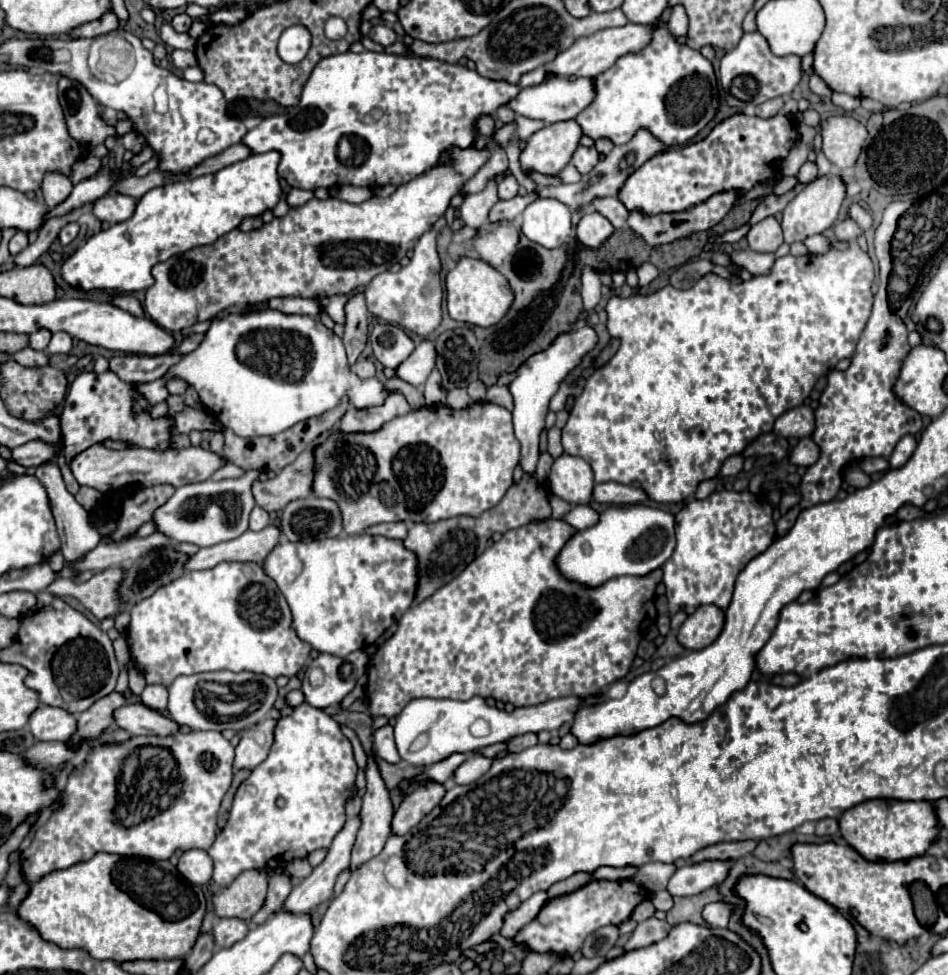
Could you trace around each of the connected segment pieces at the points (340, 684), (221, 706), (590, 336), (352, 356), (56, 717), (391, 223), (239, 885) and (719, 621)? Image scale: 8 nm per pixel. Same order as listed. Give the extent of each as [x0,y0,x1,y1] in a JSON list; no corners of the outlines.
[[303,649,369,709],[169,671,277,731],[509,325,597,473],[343,293,369,365],[29,705,77,741],[143,145,491,331],[213,871,267,921],[677,605,725,649]]

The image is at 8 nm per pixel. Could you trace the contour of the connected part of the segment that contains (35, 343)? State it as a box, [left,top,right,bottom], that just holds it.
[29,331,51,351]

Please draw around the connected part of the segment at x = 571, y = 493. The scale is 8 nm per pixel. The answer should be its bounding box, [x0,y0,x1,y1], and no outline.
[549,455,595,505]

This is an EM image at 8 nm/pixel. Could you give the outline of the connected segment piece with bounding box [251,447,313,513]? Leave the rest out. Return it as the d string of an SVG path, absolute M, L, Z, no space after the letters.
M307 447L291 465L267 481L255 481L251 485L253 497L259 507L269 513L281 511L287 503L311 495L313 483L313 447Z

